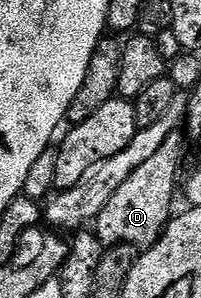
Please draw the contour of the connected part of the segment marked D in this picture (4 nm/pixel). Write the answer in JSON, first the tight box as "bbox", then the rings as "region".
{"bbox":[95,131,185,250],"region":[[[178,131],[164,142],[163,146],[143,166],[139,167],[130,178],[112,195],[111,200],[95,219],[95,231],[101,243],[106,246],[130,244],[135,250],[153,247],[157,239],[165,233],[171,217],[174,215],[173,195],[178,195],[179,180],[177,175],[185,164],[184,131]]]}

